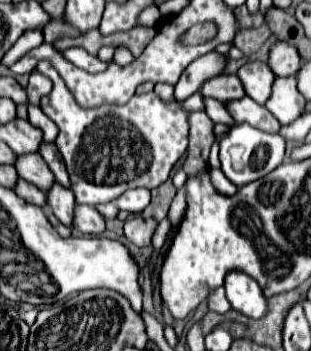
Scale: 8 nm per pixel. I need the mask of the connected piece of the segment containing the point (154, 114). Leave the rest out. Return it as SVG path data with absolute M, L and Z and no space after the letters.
M51 62L37 64L37 70L45 76L51 78L53 90L49 96L41 100L41 110L57 124L59 136L57 136L57 148L65 160L67 172L71 176L71 190L77 198L77 204L105 204L117 200L125 190L131 188L147 188L153 190L161 186L169 174L175 162L183 156L189 144L189 110L185 110L177 100L173 102L163 102L155 92L149 94L135 94L127 104L123 106L113 106L113 104L103 104L97 108L83 108L77 104L75 96L69 92L65 86L63 78L59 72L53 68Z

